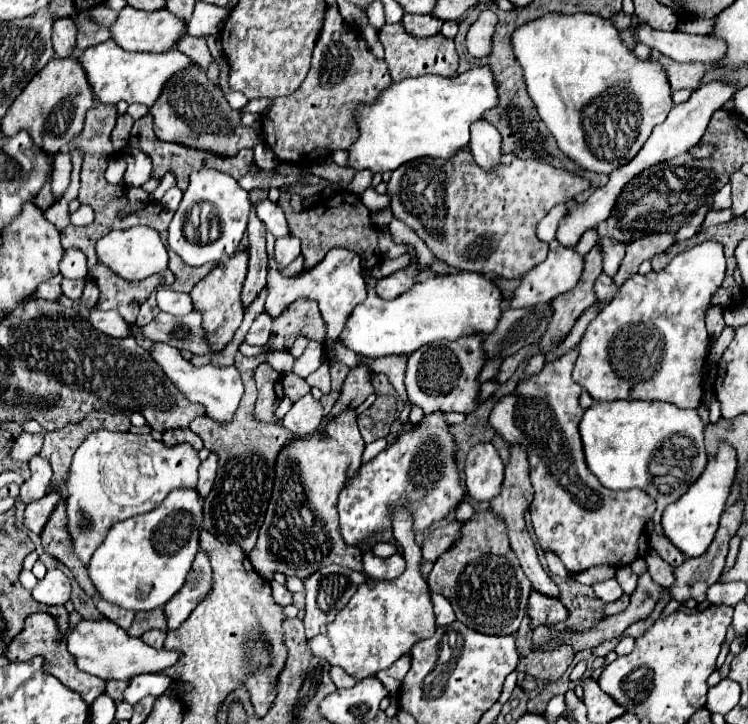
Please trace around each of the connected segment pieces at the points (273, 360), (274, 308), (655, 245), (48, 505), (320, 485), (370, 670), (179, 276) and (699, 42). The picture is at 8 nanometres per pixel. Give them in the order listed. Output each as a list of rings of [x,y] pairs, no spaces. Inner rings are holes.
[[[273,352],[267,357],[266,362],[276,371],[286,375],[292,372],[296,359],[288,352]]]
[[[332,248],[322,262],[318,262],[314,268],[308,271],[302,271],[292,276],[282,276],[276,270],[276,261],[269,258],[268,276],[266,288],[268,288],[268,298],[266,298],[266,310],[270,316],[278,316],[288,304],[292,304],[298,298],[310,298],[320,304],[320,314],[326,322],[326,342],[338,340],[340,330],[348,318],[348,312],[354,310],[356,304],[364,302],[366,294],[366,284],[362,278],[362,268],[360,268],[360,256],[346,250],[346,248]]]
[[[650,234],[650,236],[638,238],[636,242],[630,242],[626,246],[626,256],[624,256],[624,262],[618,270],[618,274],[614,276],[614,282],[618,286],[624,284],[626,278],[630,278],[638,272],[640,262],[650,260],[654,254],[660,254],[660,252],[668,250],[672,244],[674,244],[672,234]]]
[[[52,490],[46,496],[42,496],[38,502],[30,502],[26,506],[26,510],[24,510],[24,526],[30,528],[32,532],[40,534],[44,524],[46,524],[46,520],[48,520],[48,516],[50,516],[50,512],[58,504],[58,500],[60,500],[60,494],[56,494]]]
[[[348,408],[328,420],[324,430],[310,438],[292,438],[292,442],[280,450],[266,520],[260,528],[254,550],[248,554],[252,566],[262,578],[272,580],[274,572],[306,578],[320,570],[320,566],[328,564],[340,564],[346,568],[356,566],[352,570],[362,572],[362,552],[346,546],[340,538],[336,500],[340,486],[344,486],[344,478],[356,474],[364,446],[366,442],[358,430],[356,410]]]
[[[400,518],[394,526],[394,538],[404,550],[406,572],[388,582],[366,580],[350,598],[344,610],[336,614],[336,620],[326,626],[326,642],[330,642],[330,654],[326,654],[332,666],[344,668],[354,678],[362,680],[376,672],[390,668],[400,656],[408,654],[412,646],[436,630],[436,616],[430,598],[430,588],[422,578],[422,550],[408,530],[408,518]]]
[[[170,250],[170,266],[168,266],[168,268],[170,268],[170,270],[174,272],[174,276],[176,276],[176,282],[174,282],[172,290],[184,293],[192,292],[194,284],[200,282],[200,280],[210,272],[212,266],[214,266],[214,264],[204,264],[204,266],[200,266],[200,268],[188,266],[178,254],[174,254],[174,252]]]
[[[642,22],[636,26],[638,40],[670,60],[676,62],[702,62],[712,64],[720,54],[724,54],[724,42],[716,42],[712,36],[694,36],[684,32],[662,32],[654,30],[650,24]]]

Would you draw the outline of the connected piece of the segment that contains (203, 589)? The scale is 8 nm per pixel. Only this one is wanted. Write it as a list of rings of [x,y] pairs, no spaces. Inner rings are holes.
[[[200,550],[196,554],[196,560],[184,586],[176,592],[176,598],[172,598],[172,602],[164,606],[164,612],[168,614],[168,630],[178,628],[192,614],[192,610],[208,596],[210,590],[212,590],[212,566],[208,554]]]

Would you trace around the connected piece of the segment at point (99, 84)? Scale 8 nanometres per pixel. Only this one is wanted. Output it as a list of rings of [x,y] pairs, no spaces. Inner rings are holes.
[[[106,40],[98,46],[86,48],[80,56],[80,62],[86,70],[94,96],[102,104],[118,104],[120,100],[126,100],[130,104],[132,102],[144,104],[148,108],[156,104],[158,96],[162,94],[162,90],[170,78],[174,78],[176,74],[180,74],[184,70],[190,70],[192,66],[198,66],[196,62],[192,62],[192,58],[188,58],[180,50],[168,50],[162,54],[128,52],[128,50],[120,48],[114,40]]]

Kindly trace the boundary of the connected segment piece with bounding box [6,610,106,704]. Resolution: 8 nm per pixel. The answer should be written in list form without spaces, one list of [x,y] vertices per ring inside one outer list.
[[[76,610],[70,612],[70,616],[68,616],[68,630],[66,630],[64,634],[60,634],[60,628],[58,628],[58,622],[56,622],[54,616],[44,614],[44,612],[30,614],[30,616],[26,618],[24,630],[10,642],[6,656],[8,656],[12,662],[22,662],[22,660],[30,660],[30,658],[34,658],[34,656],[44,656],[44,658],[46,658],[46,670],[48,670],[50,674],[54,674],[56,678],[60,678],[60,682],[64,682],[68,688],[80,692],[82,698],[84,698],[88,704],[92,704],[94,698],[104,692],[104,684],[106,684],[106,682],[100,680],[100,678],[96,678],[96,676],[92,676],[92,674],[82,672],[82,670],[76,666],[76,660],[74,660],[74,656],[68,652],[68,646],[66,646],[66,638],[68,638],[70,630],[72,630],[78,622],[82,622],[82,620],[84,620],[84,618],[82,618],[80,614],[76,614]]]

